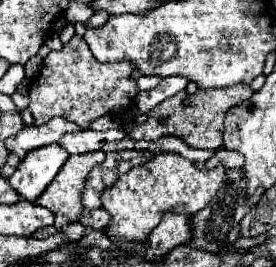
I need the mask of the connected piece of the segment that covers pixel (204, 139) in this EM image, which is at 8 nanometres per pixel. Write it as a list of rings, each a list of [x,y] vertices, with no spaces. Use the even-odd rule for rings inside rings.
[[[236,84],[230,88],[218,88],[218,90],[200,90],[192,98],[186,90],[178,92],[176,96],[160,102],[156,108],[148,112],[148,120],[144,124],[130,122],[126,116],[122,116],[124,130],[132,140],[150,140],[156,142],[162,136],[176,136],[184,140],[190,148],[206,148],[216,150],[222,146],[222,132],[224,132],[224,116],[226,112],[244,100],[252,96],[252,88],[246,84]]]

